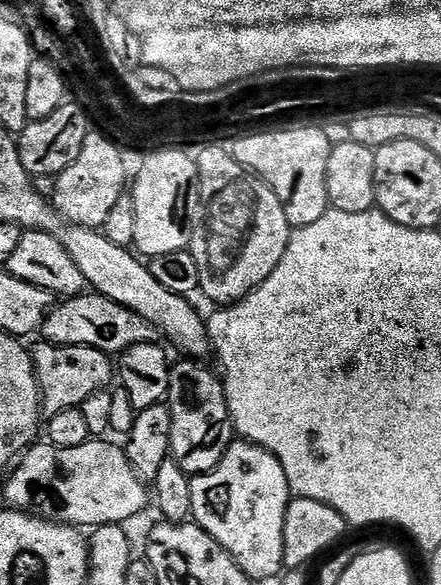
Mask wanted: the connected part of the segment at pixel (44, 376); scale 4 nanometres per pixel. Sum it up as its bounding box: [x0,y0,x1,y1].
[31,342,114,417]

